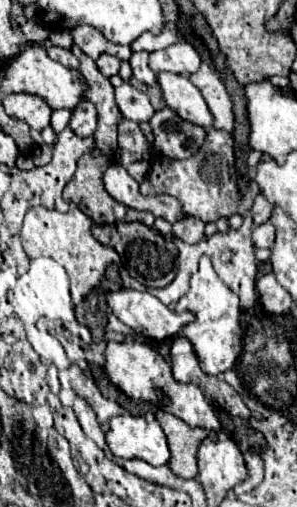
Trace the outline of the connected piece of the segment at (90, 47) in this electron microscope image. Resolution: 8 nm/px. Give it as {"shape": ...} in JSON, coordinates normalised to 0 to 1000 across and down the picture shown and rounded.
{"shape":[[[259,51],[253,59],[239,59],[253,87],[306,114],[327,118],[333,107],[380,107],[401,118],[434,118],[441,114],[441,91],[401,91],[367,83],[333,59],[306,55],[306,51]]]}

